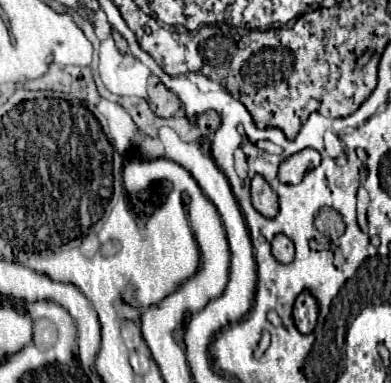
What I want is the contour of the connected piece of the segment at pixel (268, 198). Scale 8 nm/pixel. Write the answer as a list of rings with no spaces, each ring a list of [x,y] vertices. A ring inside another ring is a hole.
[[[262,175],[252,177],[252,205],[264,217],[274,217],[278,213],[278,195]]]

